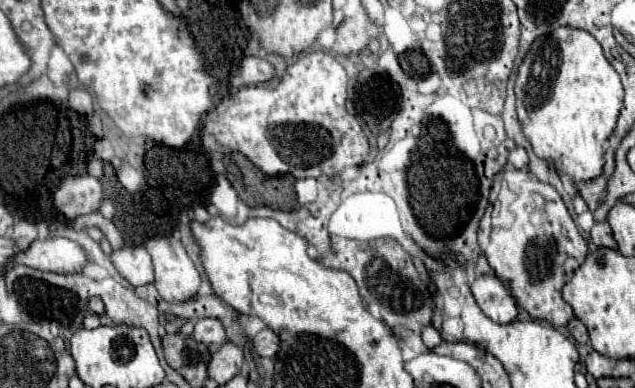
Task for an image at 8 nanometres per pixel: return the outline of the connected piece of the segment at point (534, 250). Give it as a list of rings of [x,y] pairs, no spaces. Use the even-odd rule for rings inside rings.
[[[502,170],[494,176],[492,186],[492,224],[488,240],[480,240],[480,248],[488,258],[492,270],[510,284],[512,294],[518,298],[518,306],[532,318],[546,320],[554,328],[562,328],[574,316],[572,308],[562,300],[562,286],[570,280],[572,272],[584,262],[588,246],[580,236],[574,220],[570,218],[560,194],[546,182],[540,182],[526,170]]]

